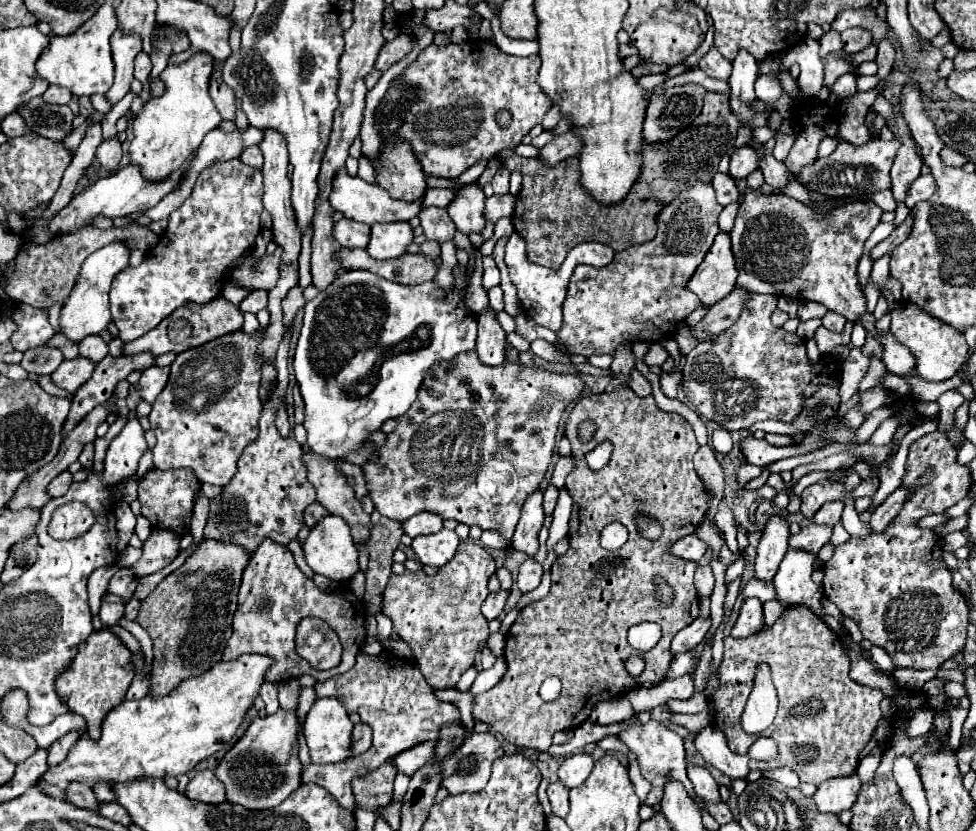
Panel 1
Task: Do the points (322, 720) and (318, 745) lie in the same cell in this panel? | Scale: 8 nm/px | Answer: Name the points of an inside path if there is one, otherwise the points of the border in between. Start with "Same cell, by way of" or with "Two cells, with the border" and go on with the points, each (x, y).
Same cell, by way of (318, 733)

